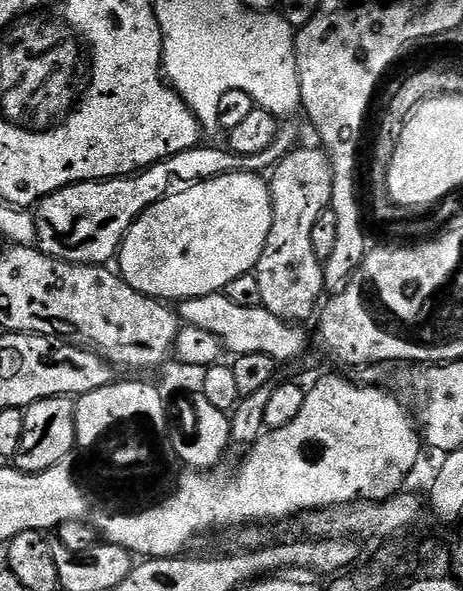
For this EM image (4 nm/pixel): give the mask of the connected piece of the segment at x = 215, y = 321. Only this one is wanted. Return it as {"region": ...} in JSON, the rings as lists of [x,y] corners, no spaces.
{"region":[[[225,293],[182,300],[178,304],[177,315],[186,326],[211,333],[213,337],[219,339],[230,354],[232,351],[232,356],[235,357],[259,353],[274,359],[276,364],[283,365],[290,359],[301,358],[303,350],[307,347],[307,335],[303,332],[302,326],[273,317],[273,313],[269,313],[269,309],[263,306],[244,309],[242,305],[229,301]]]}

